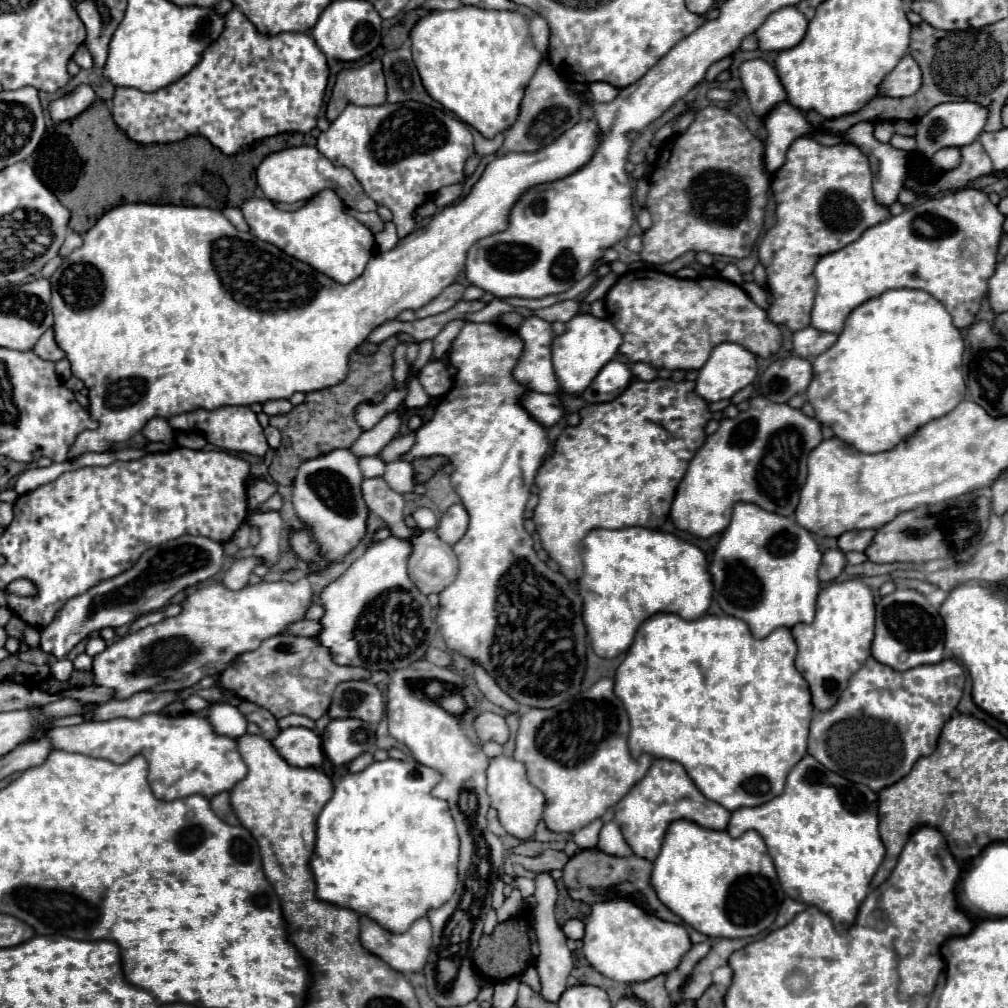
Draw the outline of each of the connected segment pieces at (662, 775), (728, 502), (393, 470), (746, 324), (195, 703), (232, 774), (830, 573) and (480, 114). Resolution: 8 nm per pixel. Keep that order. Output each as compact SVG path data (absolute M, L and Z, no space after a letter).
M658 758L654 760L654 764L650 766L650 770L646 772L646 776L640 780L640 784L636 782L630 792L616 804L614 808L614 818L626 838L626 842L630 844L632 852L640 858L646 860L654 860L660 852L662 840L664 840L664 832L670 826L670 822L674 820L692 820L704 828L712 828L712 830L724 830L728 826L730 820L730 812L708 800L692 782L692 778L686 774L684 766L674 762L674 760L666 760L666 758Z
M764 396L750 398L750 408L746 412L740 412L734 420L724 418L720 422L720 428L706 438L700 452L696 452L696 456L692 458L688 472L684 474L684 480L680 482L676 498L672 502L670 516L674 524L680 530L686 530L698 538L710 538L714 534L724 532L732 516L732 506L736 502L752 502L762 506L764 510L782 516L792 516L800 500L800 488L806 480L808 456L812 448L822 442L820 428L820 422L816 418L806 416L802 410L790 408L788 404L770 402Z
M406 460L390 462L390 464L386 464L386 472L382 476L388 482L388 486L400 494L412 492L412 488L414 488L414 474L404 472L404 468L410 468L410 462L406 462Z
M654 272L654 278L622 278L606 294L604 306L608 320L622 334L620 352L630 362L646 362L652 368L666 370L698 370L708 360L714 346L722 342L734 342L748 348L760 358L768 358L778 352L782 344L782 334L778 326L766 316L766 312L750 304L750 296L736 284L724 278L692 278L684 280L678 276L668 276Z
M190 696L188 700L184 700L184 708L188 710L188 712L200 712L200 710L204 710L204 708L208 708L210 706L210 702L208 700L204 700L202 696Z
M144 714L136 720L116 718L108 722L82 722L78 726L56 726L36 732L30 740L40 736L52 736L52 748L64 752L80 752L92 758L104 758L114 764L122 764L136 754L148 760L148 782L156 798L176 800L192 794L204 794L212 798L230 790L238 780L246 776L246 764L240 758L236 740L228 736L216 736L206 718L194 714L182 714L176 718L162 714Z
M826 550L822 554L822 564L820 564L820 570L818 570L820 582L836 580L842 574L844 566L846 566L846 558L844 558L842 550Z
M460 6L460 8L456 8L456 10L434 10L434 12L428 12L426 16L422 16L422 18L412 26L412 30L410 30L410 42L412 42L412 46L410 46L410 50L412 50L412 60L414 60L414 64L418 66L418 74L420 74L420 78L422 78L422 84L424 84L426 92L428 92L436 102L440 102L444 108L452 110L462 122L474 126L474 128L476 128L482 136L486 136L486 138L494 138L498 132L508 130L508 128L516 122L516 116L518 116L518 112L520 112L520 100L522 100L522 96L524 96L524 88L526 88L526 84L530 82L530 78L534 76L538 64L540 64L544 58L548 58L546 54L542 54L542 52L538 52L538 50L534 48L532 38L530 38L530 32L528 32L528 20L526 20L526 16L524 16L522 12L518 12L518 10L484 10L484 8L476 8L476 6Z

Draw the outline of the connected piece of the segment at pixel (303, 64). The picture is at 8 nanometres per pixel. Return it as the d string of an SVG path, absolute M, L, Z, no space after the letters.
M234 8L226 16L226 28L220 38L204 52L202 62L194 66L186 76L156 92L140 92L136 88L116 88L112 116L116 124L140 144L166 144L178 142L186 136L206 136L224 154L236 154L240 148L254 144L256 140L276 136L282 132L310 132L316 128L316 118L322 106L322 98L328 84L328 62L318 44L306 32L280 32L266 36Z

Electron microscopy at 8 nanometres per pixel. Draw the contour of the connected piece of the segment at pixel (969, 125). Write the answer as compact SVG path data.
M946 102L932 108L924 118L916 124L916 154L924 160L930 160L938 150L942 148L962 148L966 144L972 144L978 134L984 130L988 118L988 110L974 102Z

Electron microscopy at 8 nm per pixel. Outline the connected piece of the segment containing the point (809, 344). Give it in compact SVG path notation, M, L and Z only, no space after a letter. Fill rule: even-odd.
M808 326L808 328L794 332L792 344L794 344L794 352L798 356L814 360L816 356L820 356L820 352L826 352L836 342L836 338L838 336L834 336L830 332L822 332L822 330Z

